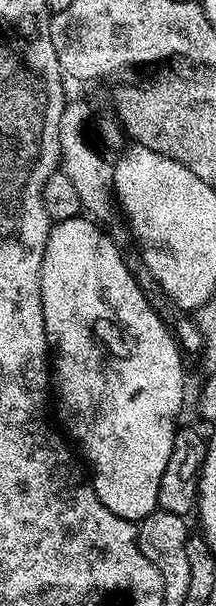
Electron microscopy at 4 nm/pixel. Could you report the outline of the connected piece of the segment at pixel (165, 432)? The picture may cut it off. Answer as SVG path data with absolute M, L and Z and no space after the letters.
M85 216L53 222L47 236L47 248L43 252L41 299L43 300L45 334L49 337L51 347L51 386L55 391L55 418L58 423L61 421L65 425L66 432L81 445L86 460L93 465L93 474L91 470L93 490L99 496L102 504L111 508L111 512L115 512L115 516L123 516L129 522L137 524L142 518L146 518L152 510L158 509L159 476L163 476L163 468L167 468L167 460L171 456L173 436L179 429L177 417L180 416L181 405L185 402L185 366L181 363L183 351L174 331L170 327L168 330L164 320L153 311L148 296L141 291L143 286L138 281L138 275L134 271L129 271L129 266L125 263L120 248L96 225L100 226L96 221Z

